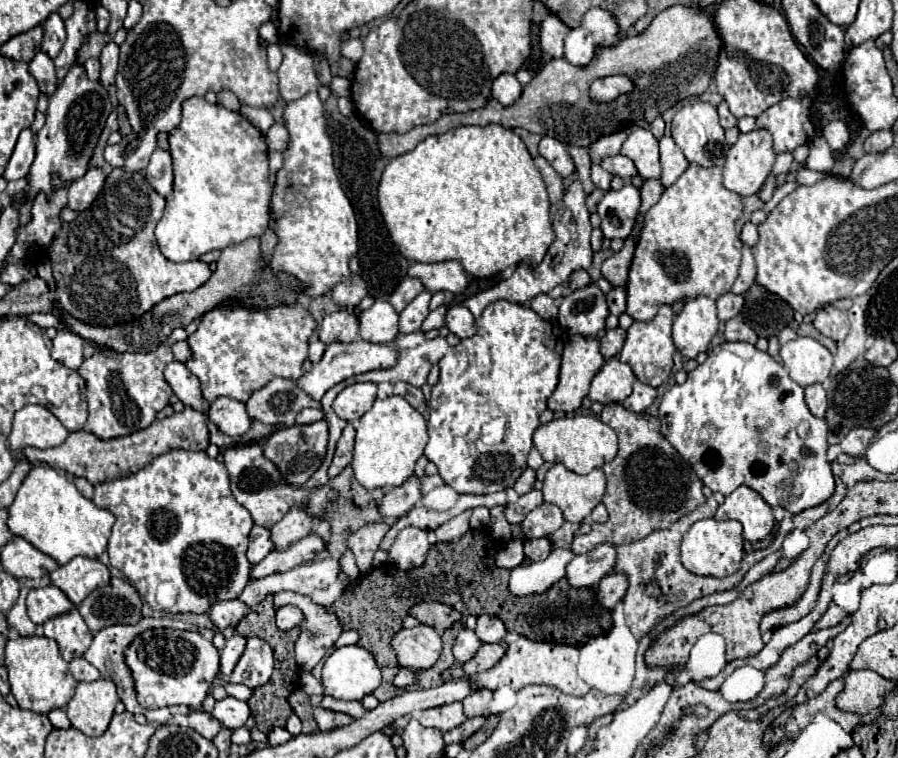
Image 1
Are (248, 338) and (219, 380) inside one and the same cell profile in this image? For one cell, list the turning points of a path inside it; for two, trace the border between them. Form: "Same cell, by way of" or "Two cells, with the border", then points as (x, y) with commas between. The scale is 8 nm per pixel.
Same cell, by way of (229, 366)

